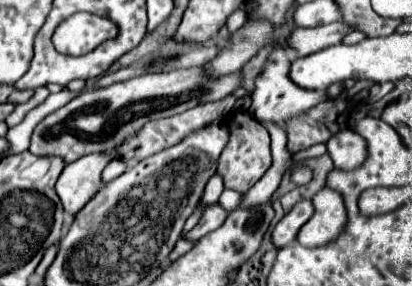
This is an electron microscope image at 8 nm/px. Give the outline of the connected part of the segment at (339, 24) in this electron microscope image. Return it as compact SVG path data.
M336 21L330 25L318 25L318 27L308 27L308 29L296 29L288 37L288 45L298 51L298 57L316 53L324 47L332 47L336 43L342 43L344 35L352 33L352 27L344 27L344 21Z

